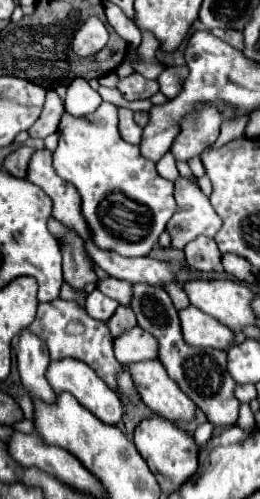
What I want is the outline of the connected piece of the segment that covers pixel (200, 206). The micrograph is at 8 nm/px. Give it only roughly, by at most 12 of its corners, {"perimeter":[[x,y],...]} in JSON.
{"perimeter":[[178,177],[172,247],[214,237],[222,221],[194,179]]}

